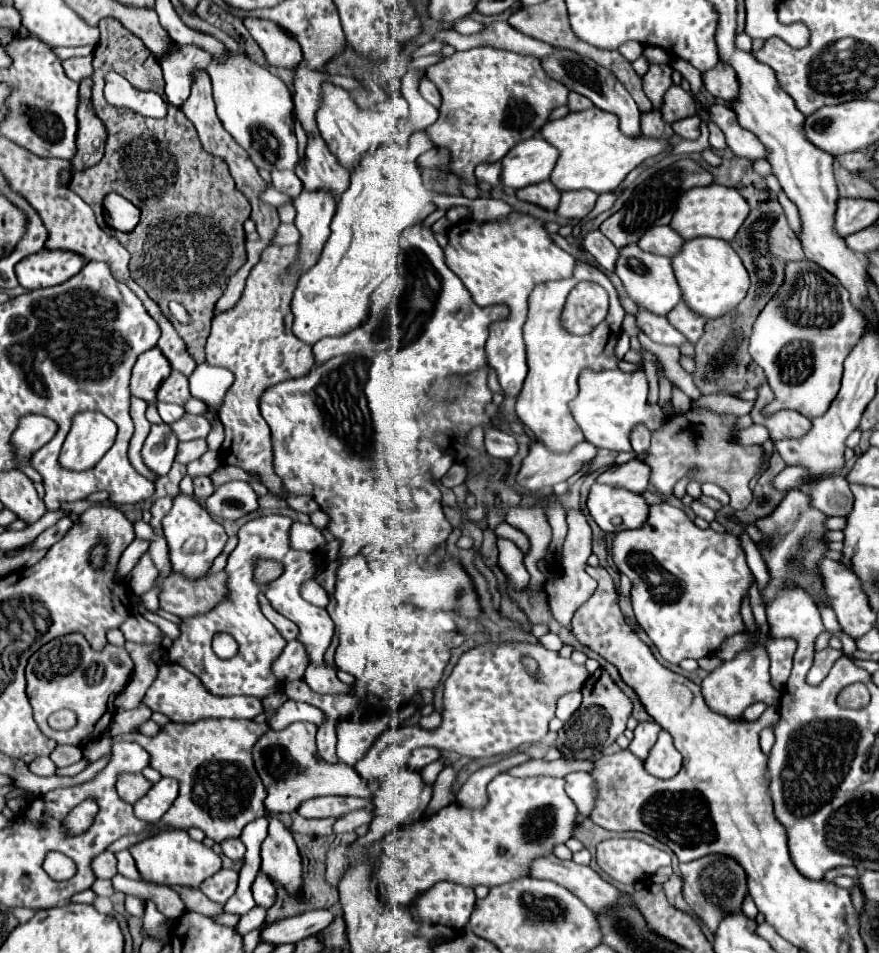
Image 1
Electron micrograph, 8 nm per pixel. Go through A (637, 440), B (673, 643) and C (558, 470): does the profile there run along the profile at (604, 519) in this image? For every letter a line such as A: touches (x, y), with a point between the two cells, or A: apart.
A: apart
B: touches (636, 528)
C: apart

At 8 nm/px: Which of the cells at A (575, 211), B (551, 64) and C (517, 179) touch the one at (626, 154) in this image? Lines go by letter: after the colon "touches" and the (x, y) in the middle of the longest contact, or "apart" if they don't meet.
A: touches (581, 189)
B: touches (618, 121)
C: touches (552, 146)

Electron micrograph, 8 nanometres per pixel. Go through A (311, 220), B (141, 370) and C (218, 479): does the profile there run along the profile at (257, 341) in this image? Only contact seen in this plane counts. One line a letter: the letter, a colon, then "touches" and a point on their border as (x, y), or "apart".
A: touches (297, 256)
B: apart
C: touches (241, 468)

